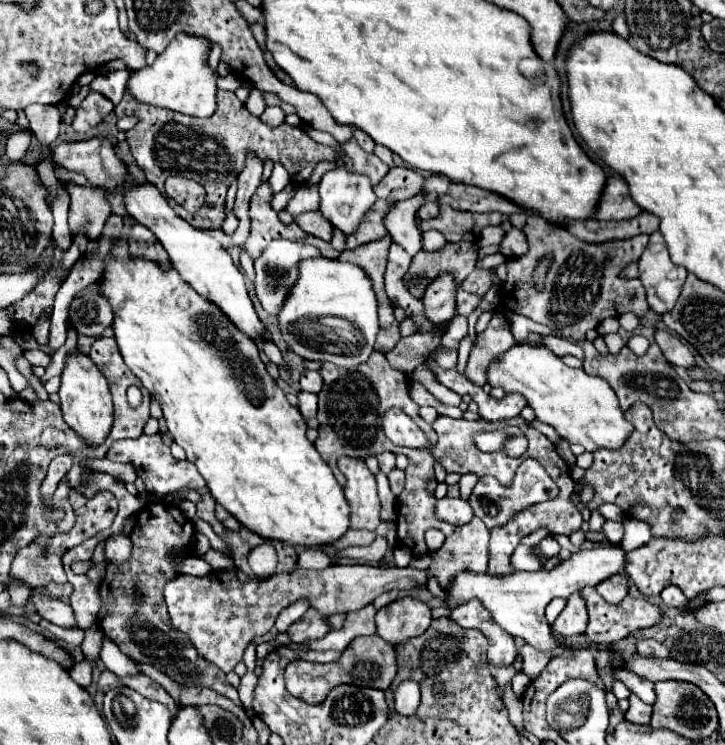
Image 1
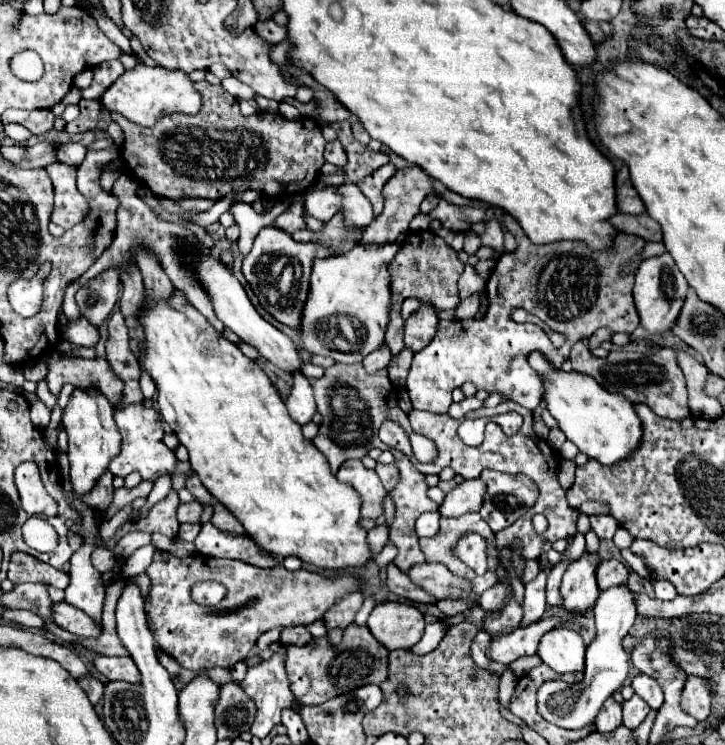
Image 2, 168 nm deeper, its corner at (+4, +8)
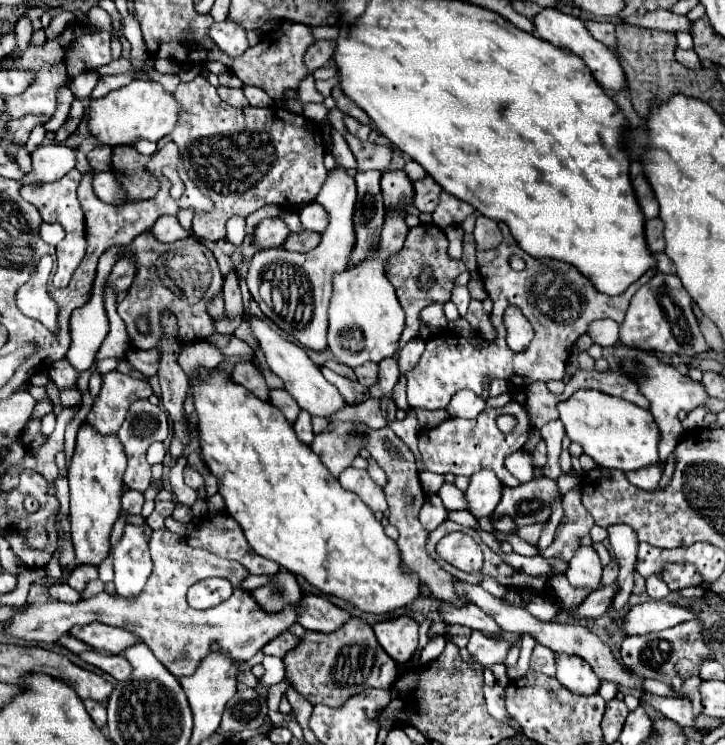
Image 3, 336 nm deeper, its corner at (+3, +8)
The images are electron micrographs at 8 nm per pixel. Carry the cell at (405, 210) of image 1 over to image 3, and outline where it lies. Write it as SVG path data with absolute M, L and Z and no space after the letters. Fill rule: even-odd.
M337 165L335 169L329 171L323 183L321 195L315 199L315 202L321 203L329 214L329 224L321 237L321 243L309 253L291 253L291 251L285 251L283 247L257 251L247 273L249 291L253 299L257 301L257 305L261 307L261 311L265 313L265 317L269 317L277 327L281 327L287 335L291 335L301 347L309 347L319 353L327 351L327 307L331 301L333 275L345 269L347 257L351 255L351 245L355 243L353 221L351 221L355 199L357 199L357 189L355 189L353 177L347 175L345 167ZM271 275L273 275L273 287L275 287L275 279L281 281L279 289L283 293L285 305L279 311L269 307L259 295L261 283L265 279L271 279Z

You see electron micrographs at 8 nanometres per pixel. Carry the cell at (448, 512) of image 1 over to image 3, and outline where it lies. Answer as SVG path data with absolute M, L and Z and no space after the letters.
M483 469L483 471L475 473L471 477L469 489L465 491L471 513L477 519L479 517L489 517L501 501L501 491L503 491L503 483L495 477L493 471Z

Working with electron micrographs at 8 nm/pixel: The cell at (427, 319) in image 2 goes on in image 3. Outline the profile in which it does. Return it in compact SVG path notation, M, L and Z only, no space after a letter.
M415 337L415 339L411 339L411 341L399 351L399 361L397 361L397 365L399 365L401 375L405 375L407 371L411 371L411 369L419 363L419 357L421 357L423 349L425 349L425 341L421 341L419 337Z

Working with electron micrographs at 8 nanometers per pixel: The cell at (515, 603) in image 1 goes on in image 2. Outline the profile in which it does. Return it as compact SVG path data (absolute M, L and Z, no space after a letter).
M550 629L538 645L540 659L558 673L584 671L584 641L572 629Z

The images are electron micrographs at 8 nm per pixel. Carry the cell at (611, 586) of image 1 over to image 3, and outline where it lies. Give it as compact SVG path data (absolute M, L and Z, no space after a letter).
M611 561L605 569L603 569L603 577L601 577L601 585L613 585L617 581L617 573L619 573L619 567L617 567L617 561Z

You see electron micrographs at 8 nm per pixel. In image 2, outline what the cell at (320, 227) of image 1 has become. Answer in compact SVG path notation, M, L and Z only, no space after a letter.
M294 201L294 203L290 203L288 209L274 221L274 225L280 227L280 229L284 229L284 231L288 231L288 233L294 233L294 231L298 231L298 229L306 229L304 213L306 213L304 203Z

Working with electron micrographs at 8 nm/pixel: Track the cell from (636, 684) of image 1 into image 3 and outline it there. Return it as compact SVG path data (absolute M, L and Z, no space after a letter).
M641 697L647 705L655 707L659 713L663 713L667 719L679 723L685 729L699 729L695 727L695 713L689 699L683 701L671 701L665 697Z

